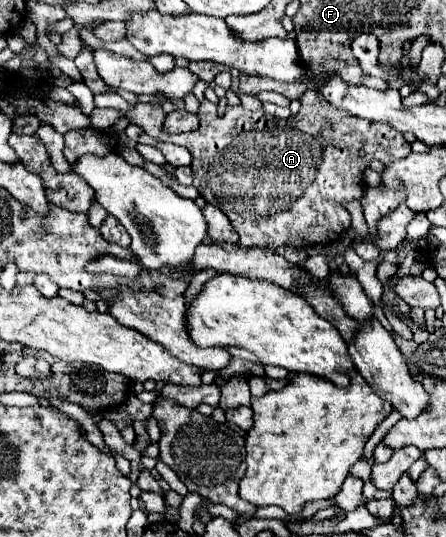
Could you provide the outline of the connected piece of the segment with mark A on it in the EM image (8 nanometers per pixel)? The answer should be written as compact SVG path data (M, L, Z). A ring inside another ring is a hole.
M306 92L302 98L302 108L296 116L288 120L274 118L264 110L248 112L242 106L228 108L222 116L216 110L216 104L202 100L198 116L200 128L186 134L166 134L162 130L162 108L154 104L134 104L128 112L120 112L114 108L94 108L90 118L92 128L108 130L118 118L128 116L134 124L138 124L150 138L160 142L172 142L188 148L192 154L192 172L194 172L194 188L200 196L206 198L208 204L214 204L224 210L230 218L232 226L240 236L242 246L294 246L306 248L312 244L334 244L342 238L342 234L350 226L350 212L346 210L346 202L352 202L362 196L362 172L370 166L372 160L380 162L396 162L410 154L410 142L402 136L402 132L394 130L388 124L378 122L346 122L346 112L328 104L320 92Z

